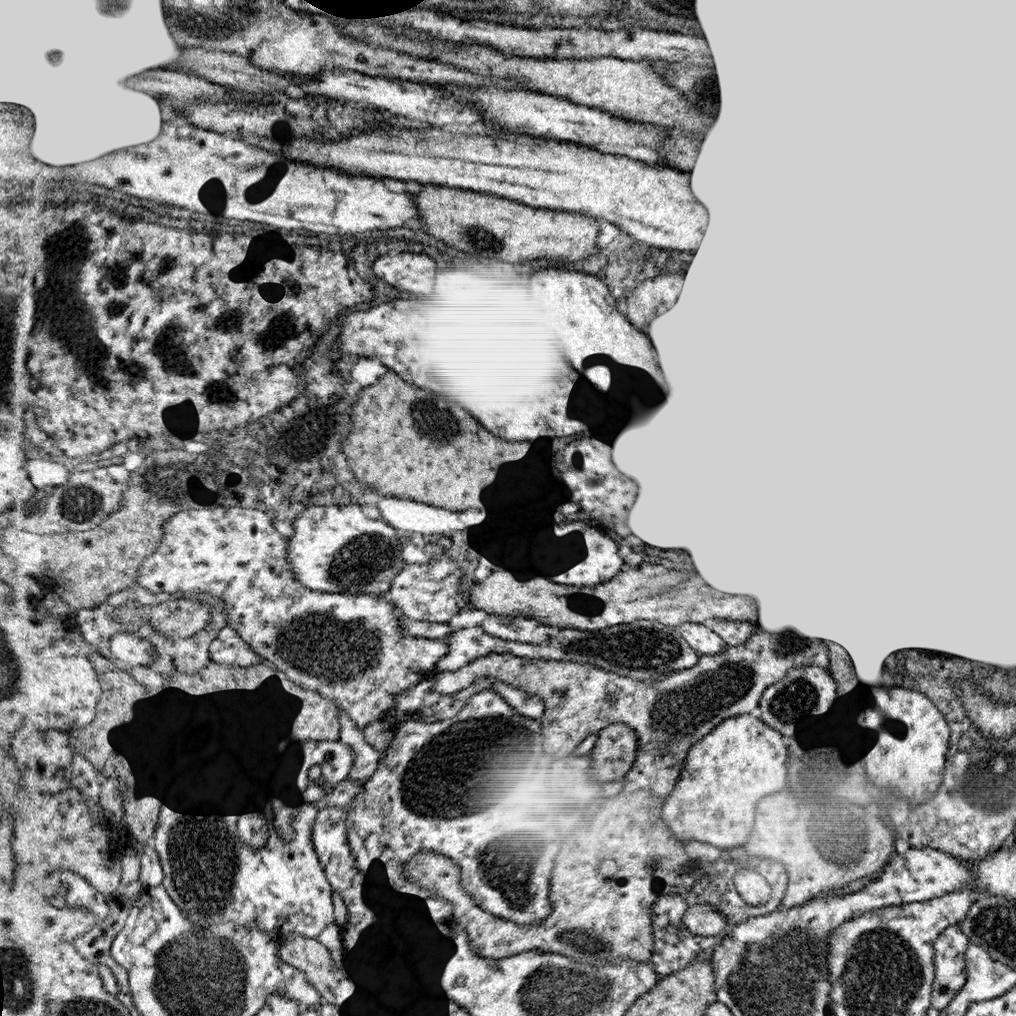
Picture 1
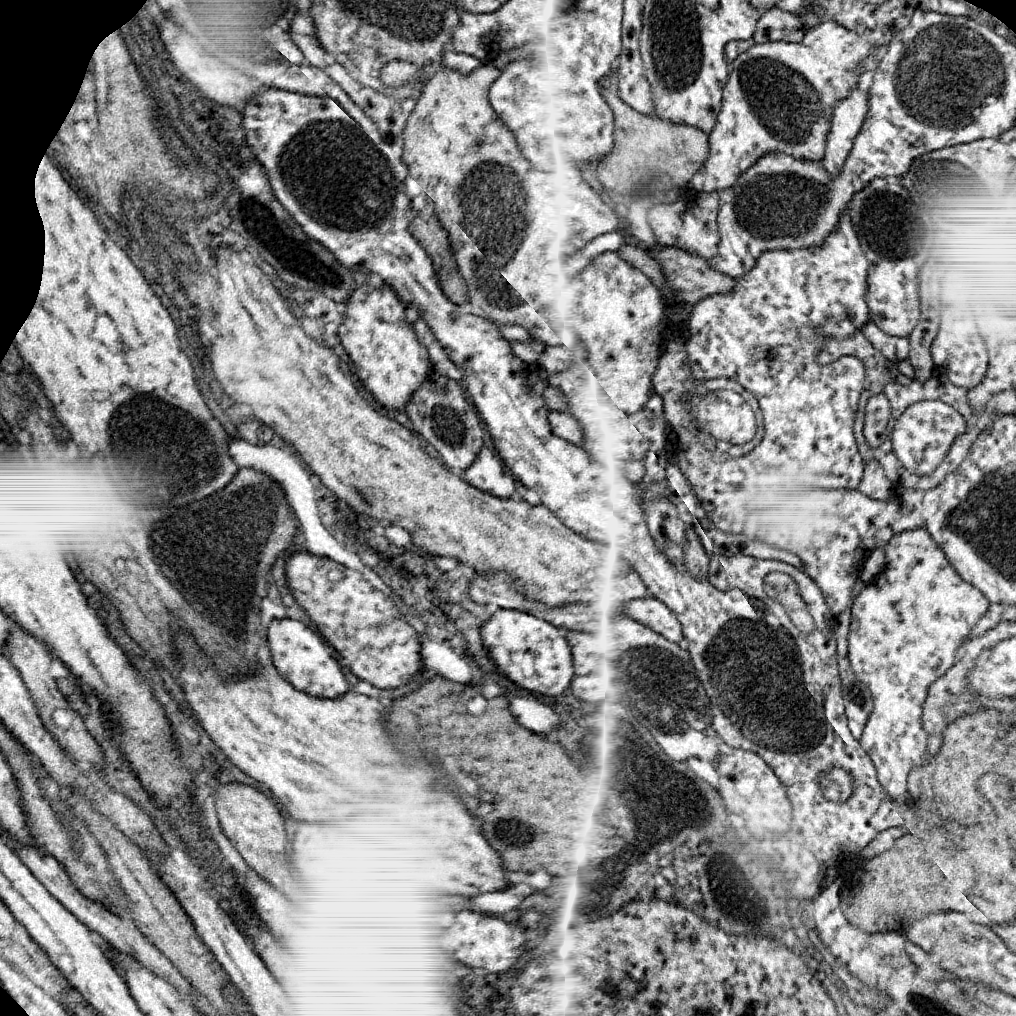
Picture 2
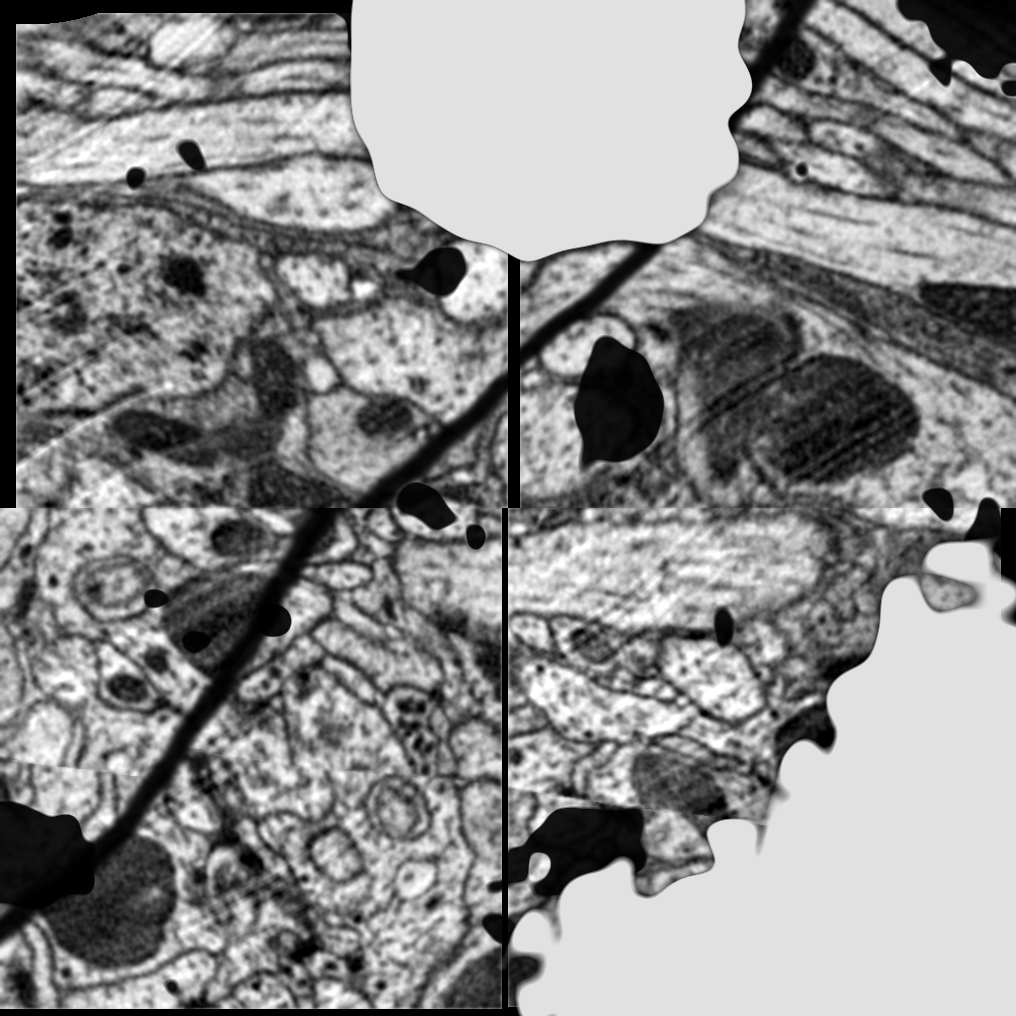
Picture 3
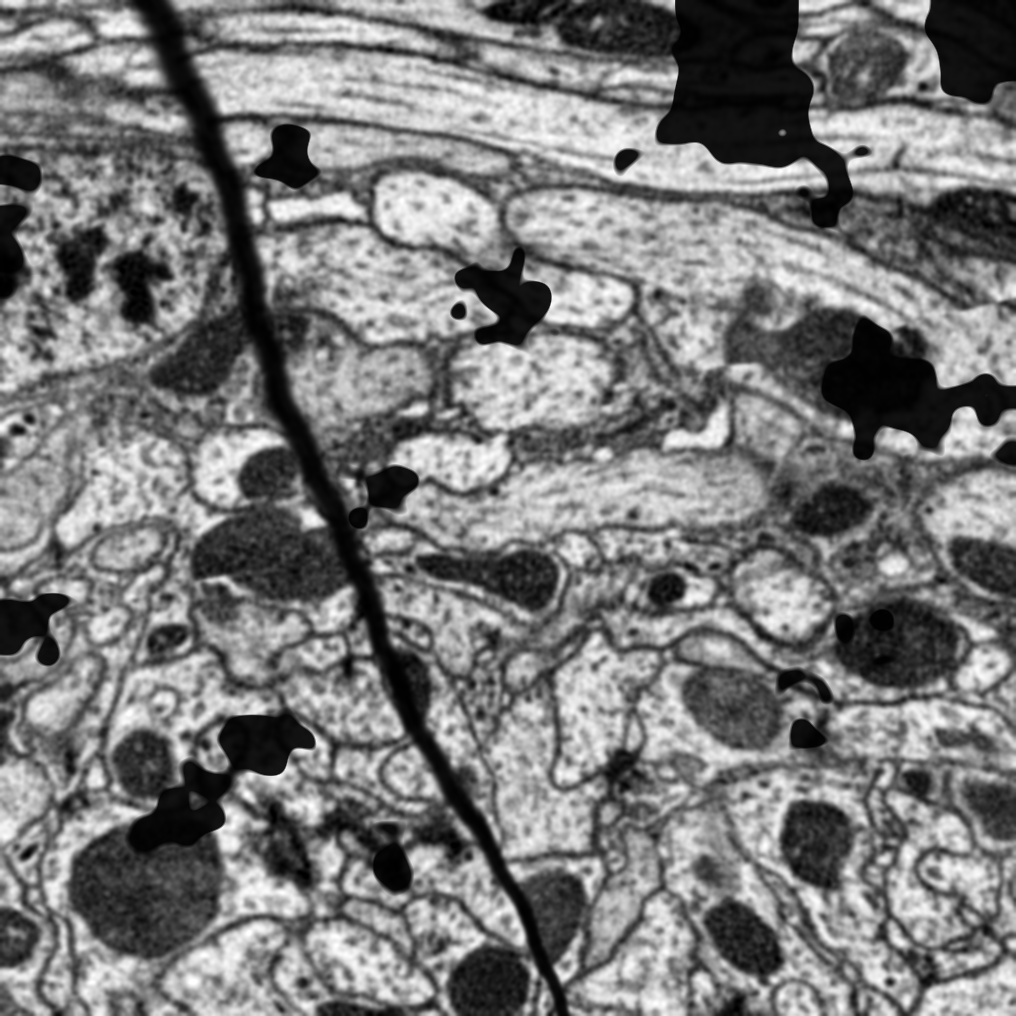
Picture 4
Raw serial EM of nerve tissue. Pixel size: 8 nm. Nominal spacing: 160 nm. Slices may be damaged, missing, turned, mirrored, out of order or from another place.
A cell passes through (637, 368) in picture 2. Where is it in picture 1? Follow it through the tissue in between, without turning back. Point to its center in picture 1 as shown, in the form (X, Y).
(725, 773)

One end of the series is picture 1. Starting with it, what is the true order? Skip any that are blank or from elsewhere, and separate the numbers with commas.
1, 4, 3, 2

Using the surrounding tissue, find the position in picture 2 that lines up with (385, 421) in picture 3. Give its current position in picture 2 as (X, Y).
(530, 828)

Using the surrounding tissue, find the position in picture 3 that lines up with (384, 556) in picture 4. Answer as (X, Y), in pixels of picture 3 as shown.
(343, 592)

